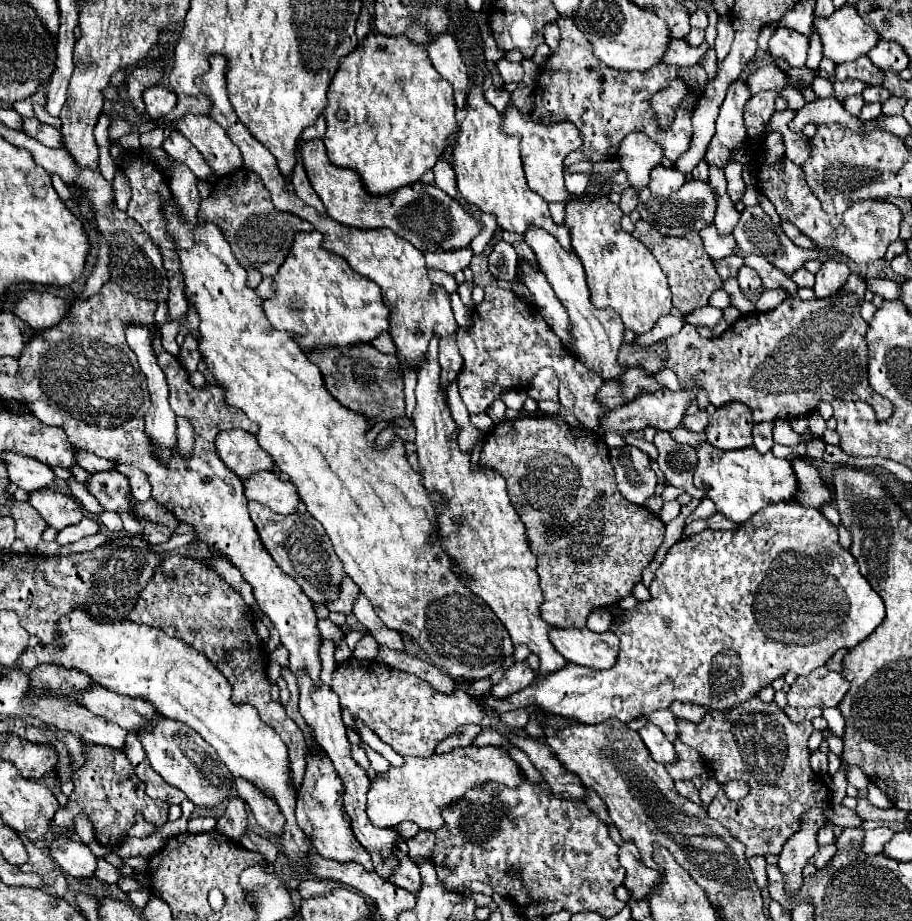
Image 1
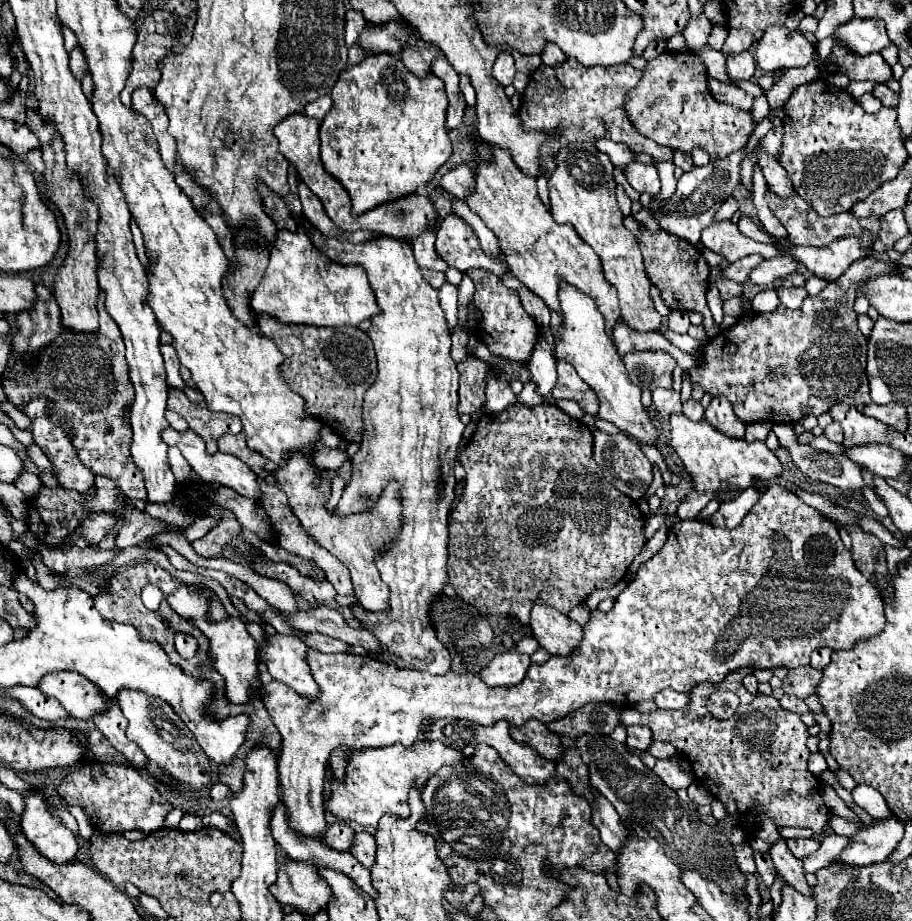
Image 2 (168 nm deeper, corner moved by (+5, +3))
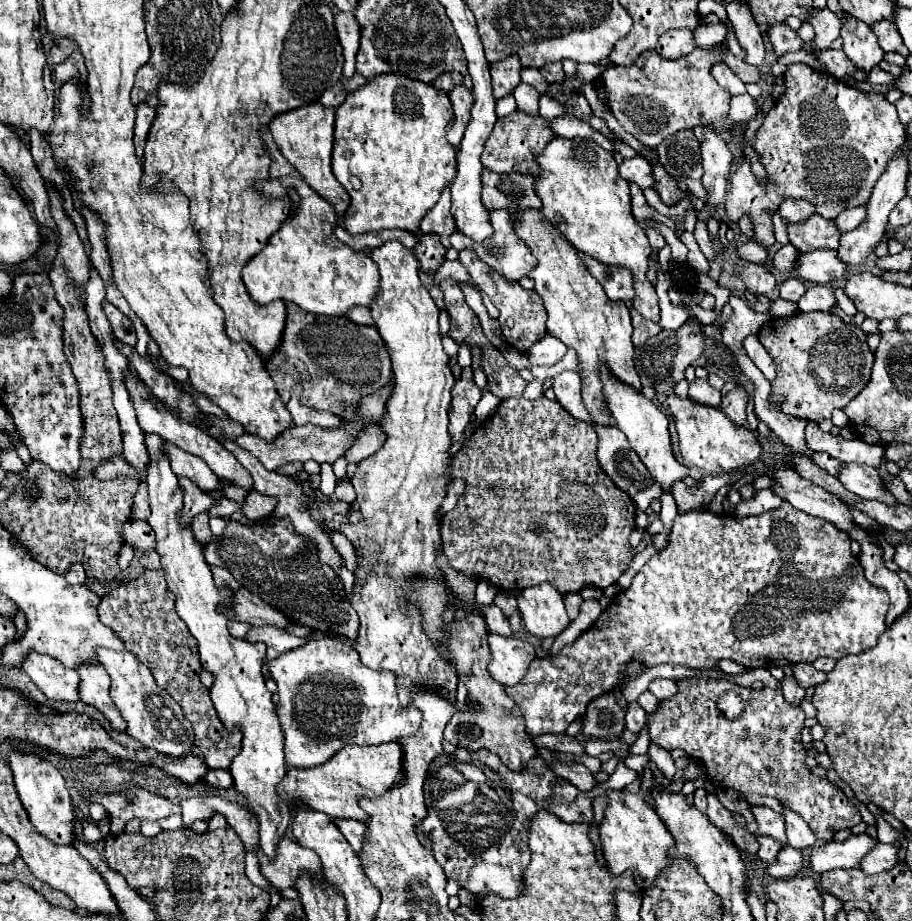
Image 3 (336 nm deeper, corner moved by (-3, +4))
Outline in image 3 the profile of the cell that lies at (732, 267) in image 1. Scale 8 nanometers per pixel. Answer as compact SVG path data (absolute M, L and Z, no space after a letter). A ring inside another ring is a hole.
M790 243L780 247L774 253L774 269L780 273L792 273L792 267L796 267L796 257L800 257L800 251L796 251L796 247L792 247Z

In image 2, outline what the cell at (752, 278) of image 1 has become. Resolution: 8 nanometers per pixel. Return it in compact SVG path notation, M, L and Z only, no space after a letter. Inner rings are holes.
M776 256L776 258L764 260L756 268L752 268L752 272L748 274L748 280L752 284L768 288L768 286L774 286L774 282L786 278L788 274L792 274L796 270L798 270L798 262L792 256Z

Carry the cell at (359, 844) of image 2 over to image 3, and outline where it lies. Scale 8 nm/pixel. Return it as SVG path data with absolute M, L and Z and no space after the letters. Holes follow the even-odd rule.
M334 819L336 827L340 829L340 833L344 835L344 839L352 845L354 853L360 853L364 835L366 835L366 823L364 821L356 821L356 819Z

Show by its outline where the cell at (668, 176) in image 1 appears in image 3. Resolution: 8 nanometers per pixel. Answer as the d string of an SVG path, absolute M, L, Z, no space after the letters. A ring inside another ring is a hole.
M636 155L632 159L624 159L618 167L618 175L624 177L626 181L630 181L630 183L636 183L640 189L654 185L652 167L642 155Z

